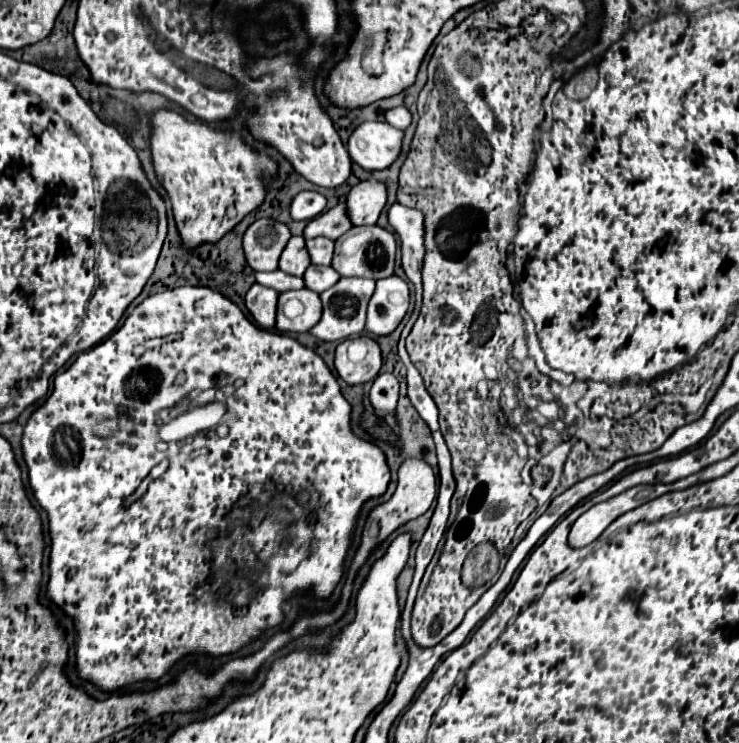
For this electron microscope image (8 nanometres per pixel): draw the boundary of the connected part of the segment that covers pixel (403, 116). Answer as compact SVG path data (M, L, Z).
M398 106L398 108L392 108L386 112L386 122L392 124L394 128L400 128L400 130L406 130L412 122L412 114L406 106Z

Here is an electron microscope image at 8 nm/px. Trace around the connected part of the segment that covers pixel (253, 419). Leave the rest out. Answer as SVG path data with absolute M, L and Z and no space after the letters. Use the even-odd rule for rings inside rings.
M180 286L180 288L166 290L162 294L148 296L142 304L138 304L128 314L124 324L112 336L108 336L104 342L96 344L94 348L82 352L70 368L60 372L54 378L54 390L48 396L48 400L38 410L34 410L32 416L26 422L24 436L22 436L22 454L24 454L24 462L28 466L28 480L30 480L32 494L36 498L36 502L40 504L40 508L48 516L48 532L50 532L50 564L48 564L48 568L50 568L50 578L48 578L48 586L46 586L46 598L50 602L54 602L58 608L62 608L62 612L68 618L72 618L72 622L74 622L76 674L78 674L78 678L82 682L94 684L100 692L116 692L116 690L122 690L130 684L144 682L144 680L158 682L164 674L170 672L170 668L174 664L178 664L182 658L186 658L190 654L226 656L226 654L236 654L238 650L248 646L252 640L256 640L260 636L260 630L264 630L264 626L270 626L268 618L264 618L262 612L260 612L260 608L266 606L266 602L268 602L268 606L276 604L276 602L284 604L284 598L286 600L292 598L294 590L312 590L314 600L326 600L332 594L332 590L336 588L336 584L340 582L340 578L342 578L344 560L346 560L348 548L352 544L352 538L354 538L356 524L358 524L364 502L384 496L386 488L390 484L390 468L388 468L388 462L386 462L386 454L376 444L372 444L368 440L362 440L352 432L350 414L352 414L352 406L342 396L340 384L336 382L336 378L330 372L330 368L326 366L326 362L314 350L302 346L298 340L294 340L286 334L268 332L268 330L256 326L254 322L250 322L244 316L244 312L232 300L228 300L220 292L216 292L212 288L204 288L204 286L202 288L200 286ZM210 330L214 332L214 338L206 338L206 332L210 332ZM238 378L242 378L244 384L234 390L234 398L230 398L228 412L222 420L222 422L232 422L232 441L228 440L228 446L208 446L208 452L200 454L200 456L192 456L192 452L190 454L176 454L174 474L164 474L160 480L153 480L159 478L169 468L168 462L158 464L158 450L156 450L156 444L160 440L158 438L158 422L156 422L160 410L158 410L158 400L154 402L154 396L158 394L162 384L166 382L166 396L168 396L166 406L174 406L172 402L176 400L176 394L178 394L178 400L182 400L182 398L186 398L186 394L190 390L194 390L194 386L202 388L208 382L210 384L234 384ZM268 478L276 478L276 486L272 486L272 484L266 486L268 492L274 492L274 490L286 490L286 492L292 490L294 492L294 498L290 500L290 506L292 506L290 514L296 514L296 510L306 506L306 504L310 506L310 518L316 520L314 538L310 540L310 546L308 546L310 556L306 560L302 560L300 566L292 574L280 574L278 570L276 572L268 570L268 574L272 576L272 582L280 588L272 590L274 596L266 596L268 590L264 588L262 592L258 592L258 596L254 598L250 608L234 612L232 606L224 598L214 598L210 594L208 586L204 586L200 590L202 592L200 598L194 600L190 596L190 586L192 584L200 586L208 578L210 564L208 564L206 542L214 540L216 534L218 534L218 530L214 526L210 526L210 520L216 516L216 512L228 512L236 502L244 500L244 496L248 494L248 490L254 482L266 482Z

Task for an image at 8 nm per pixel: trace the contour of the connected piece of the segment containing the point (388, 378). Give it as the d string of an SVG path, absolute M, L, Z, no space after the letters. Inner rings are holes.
M378 374L370 388L370 402L378 416L390 420L398 402L398 380L394 374Z

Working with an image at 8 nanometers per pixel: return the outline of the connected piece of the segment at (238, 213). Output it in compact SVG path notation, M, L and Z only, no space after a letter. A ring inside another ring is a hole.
M160 108L150 116L150 152L154 172L162 188L170 196L176 228L186 250L196 250L202 244L216 244L218 240L222 240L238 222L244 220L246 214L250 214L264 202L268 194L268 180L278 178L278 162L268 154L248 146L242 134L190 122L174 110Z

